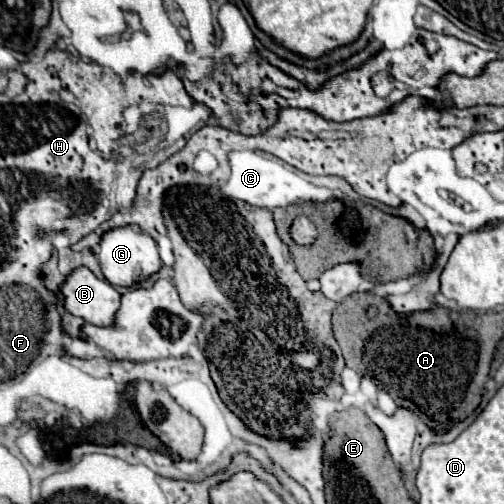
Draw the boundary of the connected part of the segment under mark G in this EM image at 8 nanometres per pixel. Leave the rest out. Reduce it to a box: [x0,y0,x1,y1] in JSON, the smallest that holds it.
[98,224,162,286]

